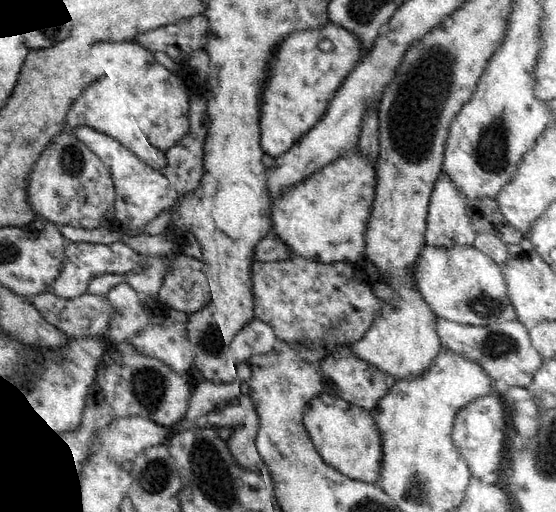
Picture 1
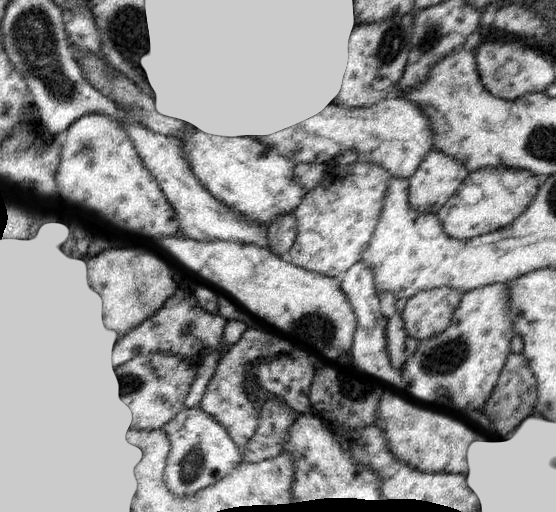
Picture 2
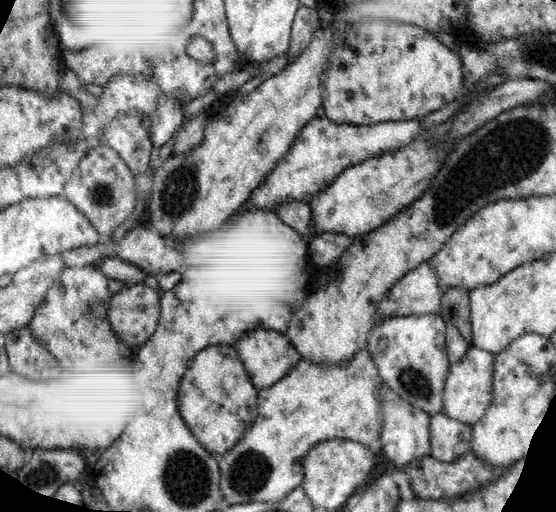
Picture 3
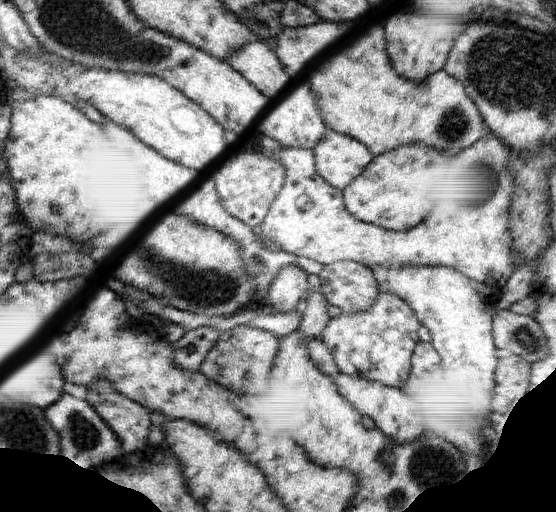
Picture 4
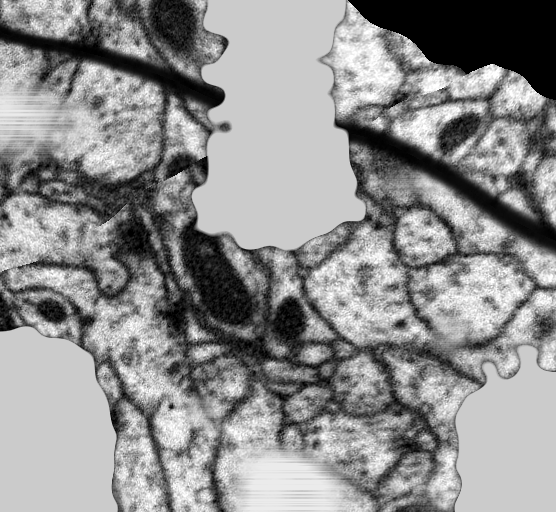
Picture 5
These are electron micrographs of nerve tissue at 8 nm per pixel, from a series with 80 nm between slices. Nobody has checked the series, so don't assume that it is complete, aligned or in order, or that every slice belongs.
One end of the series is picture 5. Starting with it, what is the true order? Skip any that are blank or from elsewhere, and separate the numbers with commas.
5, 4, 3, 2, 1

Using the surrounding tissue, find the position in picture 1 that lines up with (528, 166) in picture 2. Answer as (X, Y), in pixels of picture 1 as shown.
(391, 469)

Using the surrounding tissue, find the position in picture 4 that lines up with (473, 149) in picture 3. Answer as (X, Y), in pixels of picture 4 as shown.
(91, 56)

